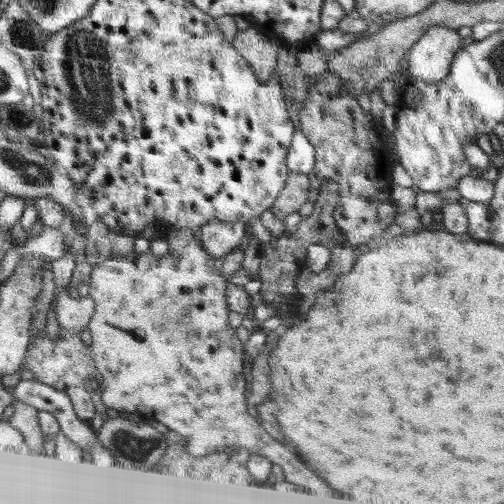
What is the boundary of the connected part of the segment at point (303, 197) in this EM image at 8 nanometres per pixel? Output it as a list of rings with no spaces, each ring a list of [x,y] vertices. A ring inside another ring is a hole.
[[[292,171],[288,176],[286,189],[279,194],[275,204],[270,208],[272,214],[279,219],[285,219],[293,212],[299,211],[308,201],[311,184],[307,174]]]

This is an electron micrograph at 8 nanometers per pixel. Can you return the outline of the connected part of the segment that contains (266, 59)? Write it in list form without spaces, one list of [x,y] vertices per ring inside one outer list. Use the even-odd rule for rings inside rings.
[[[253,26],[240,31],[233,40],[235,50],[243,55],[247,63],[254,68],[255,74],[265,82],[270,81],[277,64],[278,48],[281,42]]]

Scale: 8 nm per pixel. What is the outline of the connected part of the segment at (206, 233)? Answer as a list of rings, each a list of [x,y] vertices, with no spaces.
[[[218,219],[208,221],[199,231],[203,249],[217,259],[232,252],[246,234],[242,221],[228,222]]]

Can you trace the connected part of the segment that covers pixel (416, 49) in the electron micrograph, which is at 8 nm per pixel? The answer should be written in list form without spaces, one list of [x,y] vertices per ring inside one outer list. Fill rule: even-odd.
[[[444,25],[428,29],[405,57],[408,62],[404,64],[410,66],[410,82],[442,82],[451,71],[456,50],[460,51],[460,44],[462,38],[458,36],[456,29]]]

